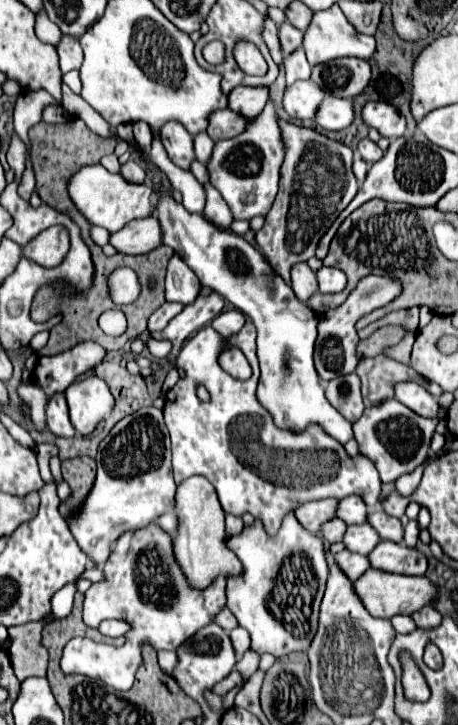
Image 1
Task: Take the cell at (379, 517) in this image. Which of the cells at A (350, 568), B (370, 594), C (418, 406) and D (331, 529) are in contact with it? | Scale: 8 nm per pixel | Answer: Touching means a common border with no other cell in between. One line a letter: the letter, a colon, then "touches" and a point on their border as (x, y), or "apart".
A: apart
B: apart
C: apart
D: apart

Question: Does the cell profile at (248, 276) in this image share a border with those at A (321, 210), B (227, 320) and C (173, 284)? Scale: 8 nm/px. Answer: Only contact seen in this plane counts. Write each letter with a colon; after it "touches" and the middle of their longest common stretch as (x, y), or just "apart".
A: touches (271, 266)
B: touches (240, 311)
C: touches (189, 268)

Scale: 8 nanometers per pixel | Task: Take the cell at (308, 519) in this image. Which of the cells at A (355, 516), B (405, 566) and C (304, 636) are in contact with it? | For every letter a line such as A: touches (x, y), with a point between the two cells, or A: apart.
A: touches (335, 507)
B: apart
C: touches (303, 527)

